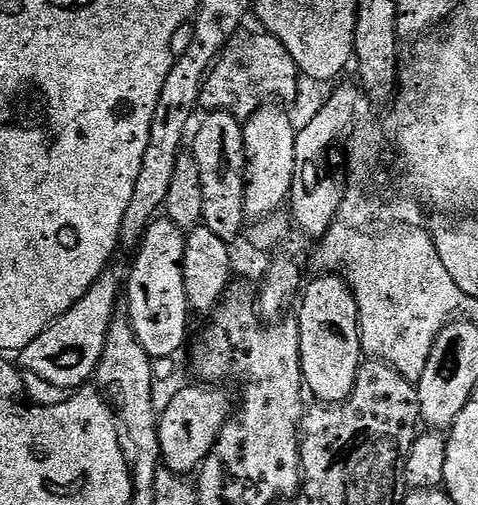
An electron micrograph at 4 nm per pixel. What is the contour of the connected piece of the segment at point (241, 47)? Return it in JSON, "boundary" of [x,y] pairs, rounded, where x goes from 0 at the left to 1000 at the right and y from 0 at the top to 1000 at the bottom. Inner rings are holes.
{"boundary":[[[504,57],[469,91],[469,103],[456,111],[437,141],[418,186],[416,210],[429,222],[477,220],[496,236],[515,240],[563,200],[603,208],[626,184],[632,150],[615,113],[598,105],[598,89],[590,89],[590,81],[582,81],[571,69],[542,67],[525,69],[519,57]]]}

